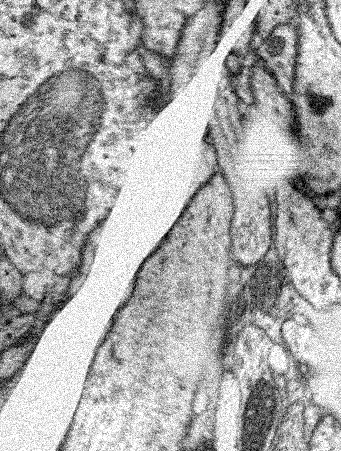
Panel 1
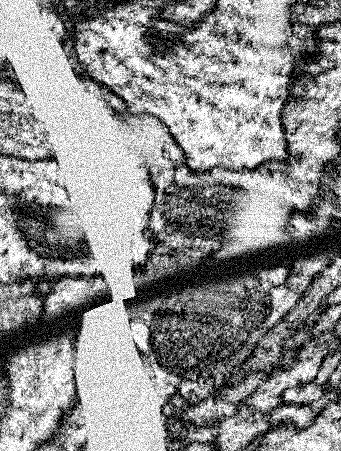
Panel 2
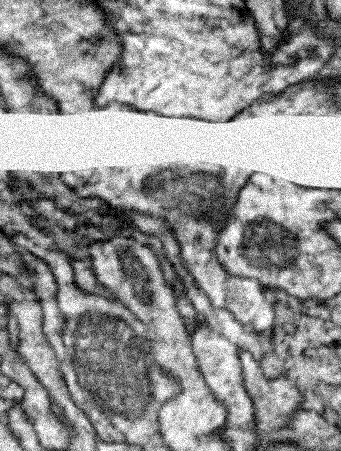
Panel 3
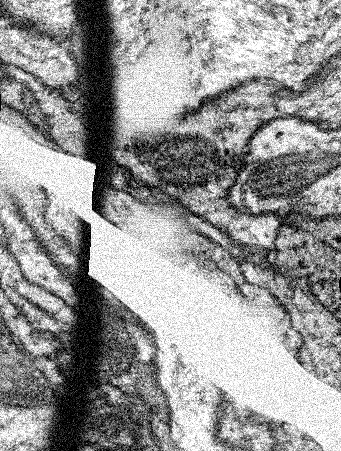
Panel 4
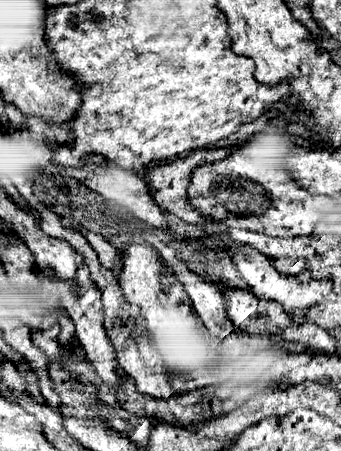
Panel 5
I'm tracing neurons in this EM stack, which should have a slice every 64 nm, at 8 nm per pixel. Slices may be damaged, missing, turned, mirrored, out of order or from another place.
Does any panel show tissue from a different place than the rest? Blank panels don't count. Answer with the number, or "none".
1

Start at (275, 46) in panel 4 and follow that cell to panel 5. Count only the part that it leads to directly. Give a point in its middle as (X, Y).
(161, 84)

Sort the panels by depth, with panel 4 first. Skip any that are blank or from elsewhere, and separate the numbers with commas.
4, 2, 3, 5

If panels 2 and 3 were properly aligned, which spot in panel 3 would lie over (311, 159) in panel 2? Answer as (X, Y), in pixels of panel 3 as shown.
(76, 99)

